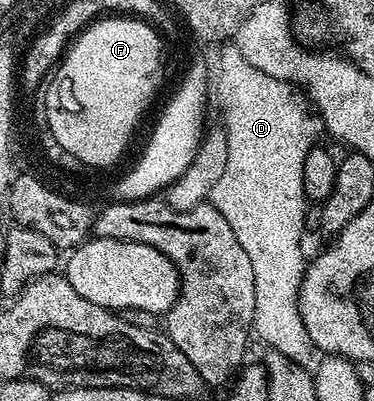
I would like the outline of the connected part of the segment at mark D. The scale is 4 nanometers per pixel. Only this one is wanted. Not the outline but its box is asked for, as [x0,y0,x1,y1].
[208,44,322,364]

